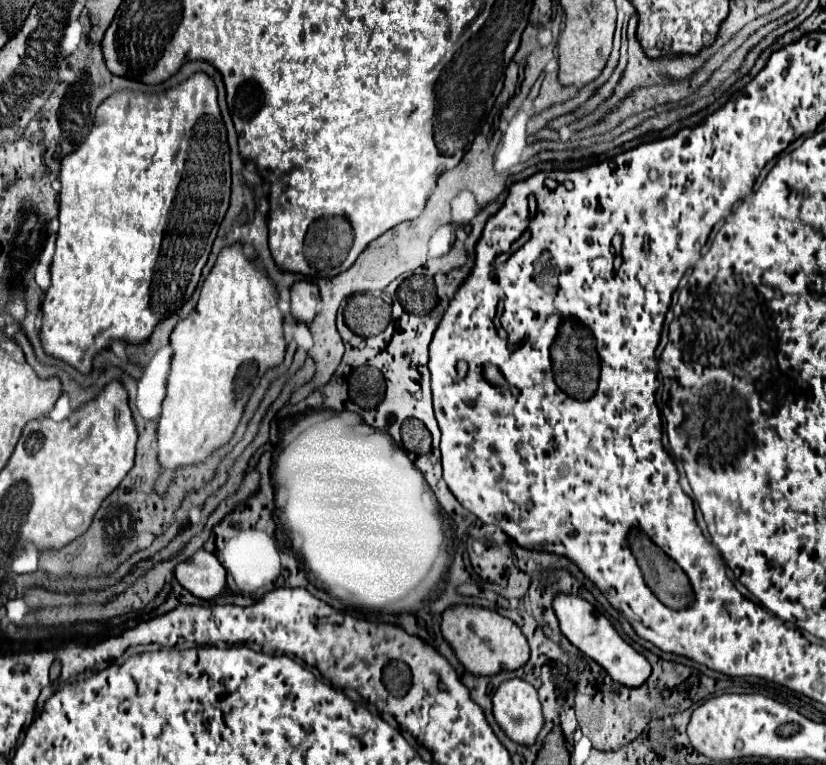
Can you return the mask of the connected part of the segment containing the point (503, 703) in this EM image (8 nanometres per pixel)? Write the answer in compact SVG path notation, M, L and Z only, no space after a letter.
M508 679L500 683L494 697L494 717L504 733L520 743L532 745L542 729L542 711L536 689L524 679Z

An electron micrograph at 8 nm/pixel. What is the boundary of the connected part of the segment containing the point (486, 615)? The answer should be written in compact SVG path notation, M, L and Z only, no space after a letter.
M452 605L442 613L440 627L444 639L452 645L456 657L468 671L472 671L472 675L494 675L502 669L512 671L522 667L530 657L528 641L520 627L492 609L476 605Z

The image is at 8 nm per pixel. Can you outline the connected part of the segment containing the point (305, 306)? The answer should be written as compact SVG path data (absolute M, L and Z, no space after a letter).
M296 281L292 285L292 315L298 321L310 323L316 317L320 303L320 289L310 281Z

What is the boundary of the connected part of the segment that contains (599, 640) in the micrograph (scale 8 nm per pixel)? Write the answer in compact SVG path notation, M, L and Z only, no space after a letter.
M558 593L554 597L554 613L558 617L560 629L562 633L590 659L594 659L596 663L600 663L608 675L628 687L638 687L642 685L648 677L650 677L650 663L646 661L646 657L642 653L638 653L634 647L630 647L614 629L614 625L604 617L604 615L596 615L592 603L588 603L584 597L580 595L568 595L568 593Z

